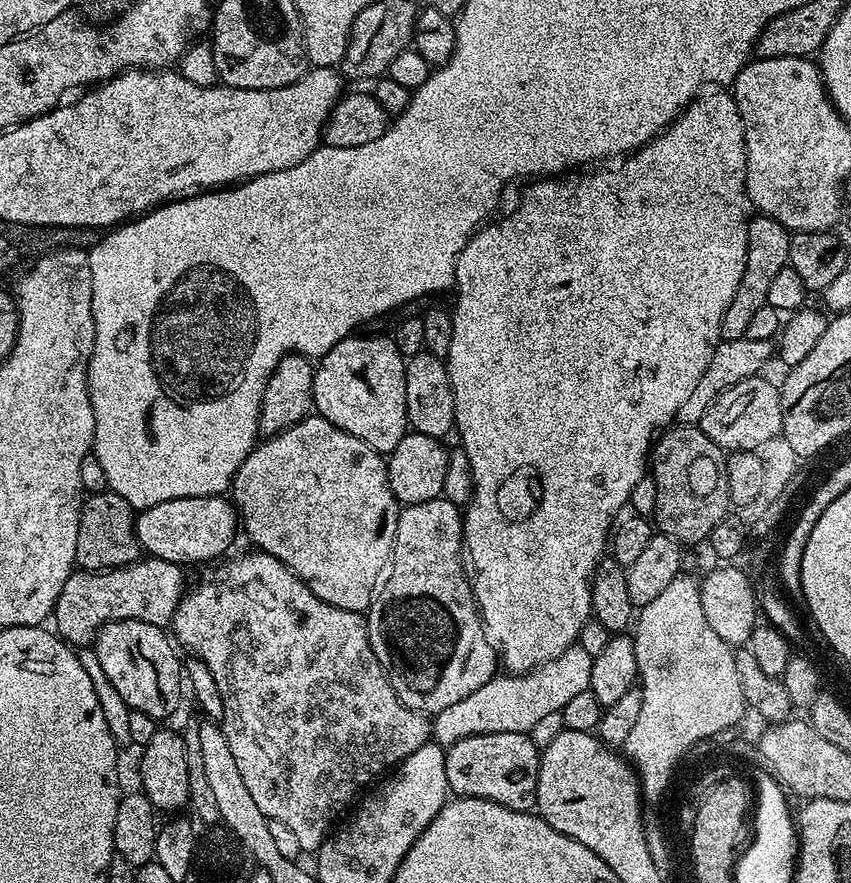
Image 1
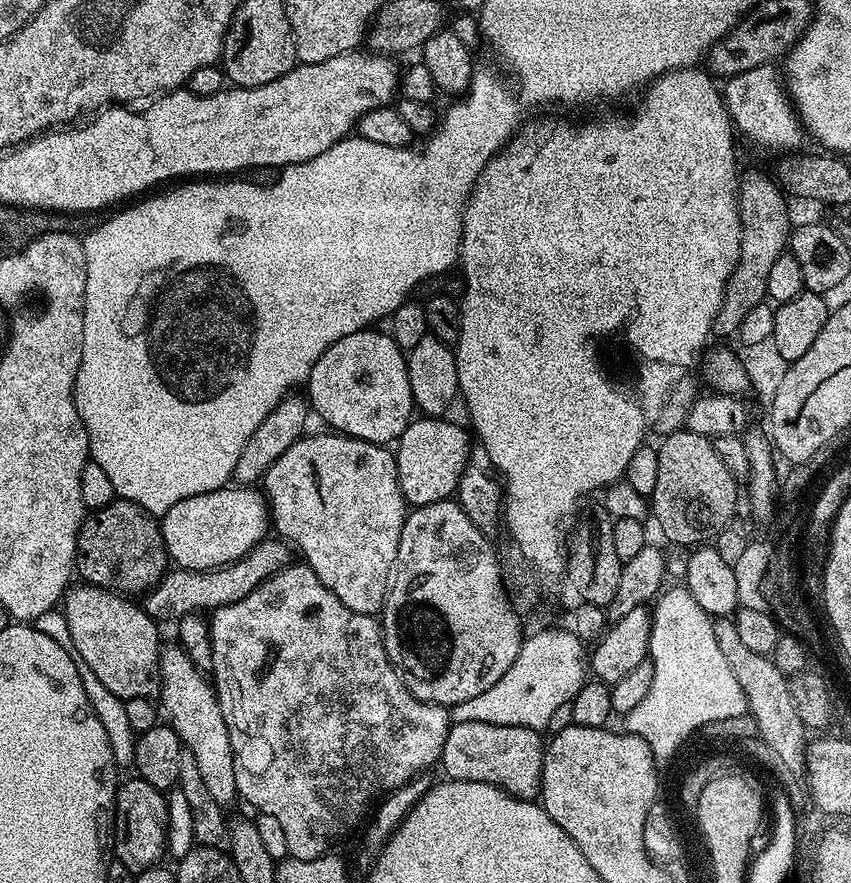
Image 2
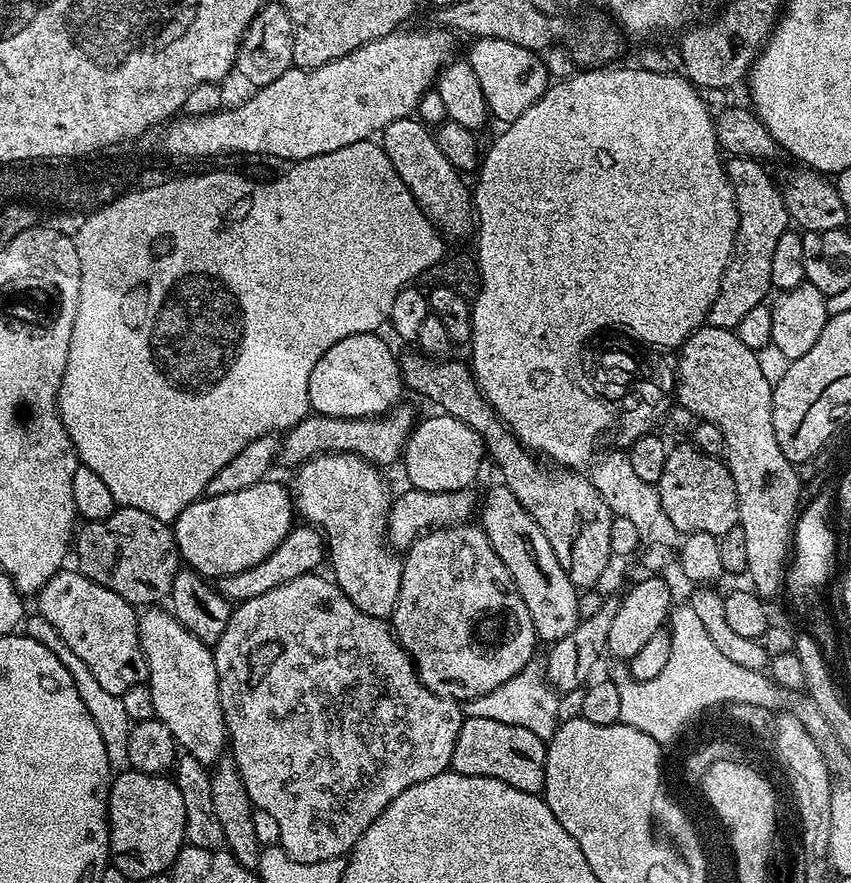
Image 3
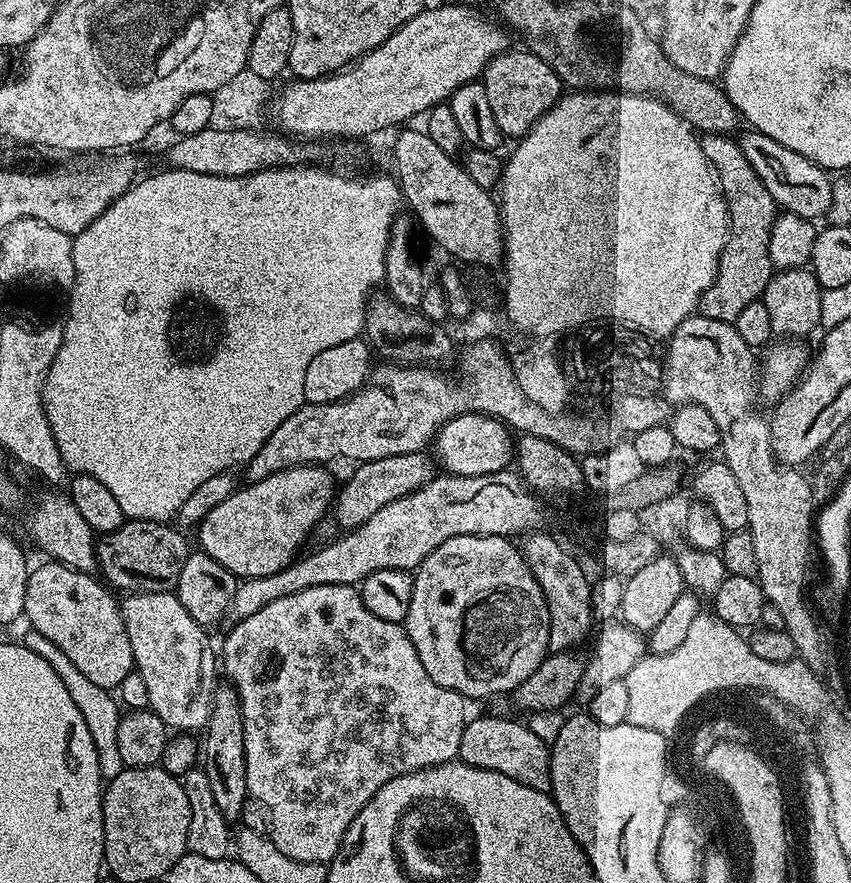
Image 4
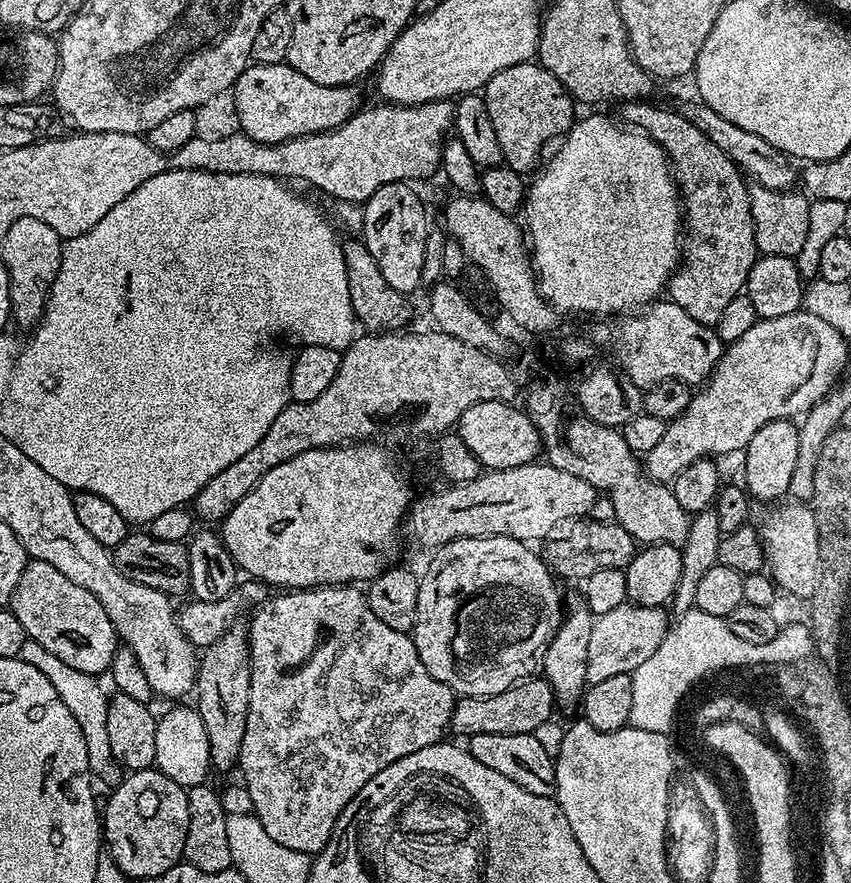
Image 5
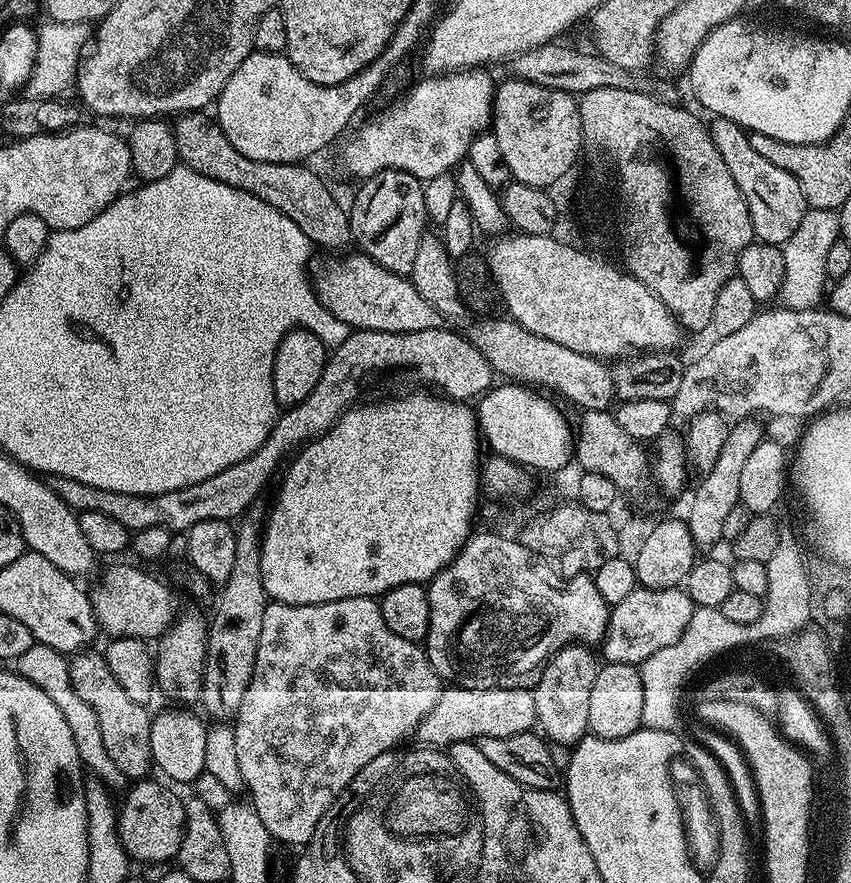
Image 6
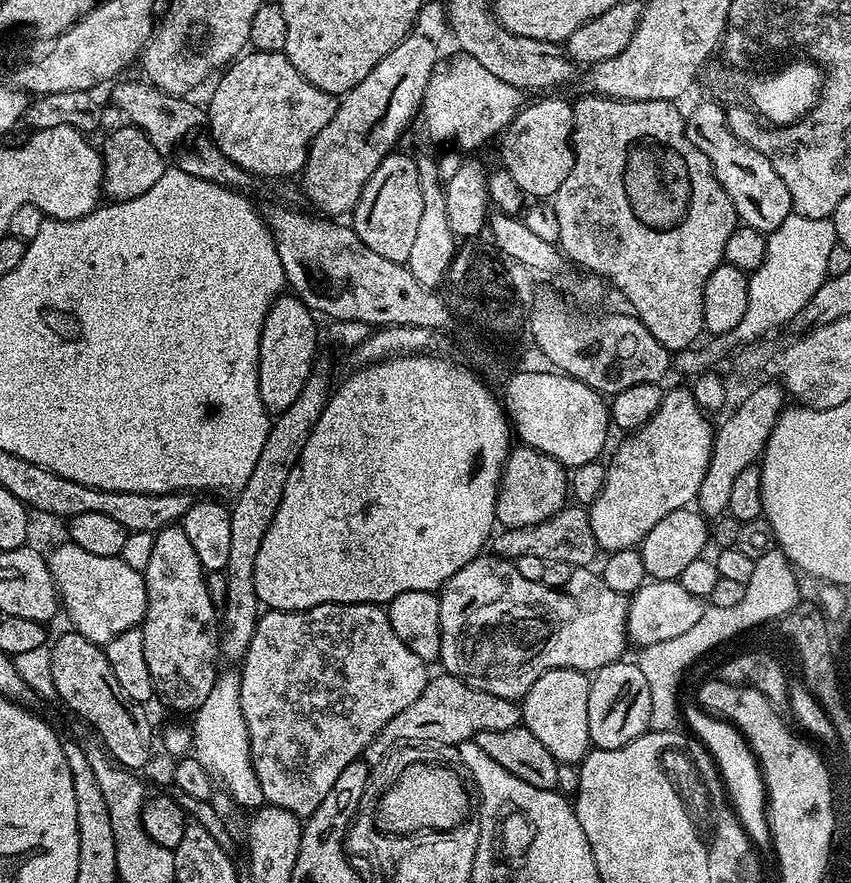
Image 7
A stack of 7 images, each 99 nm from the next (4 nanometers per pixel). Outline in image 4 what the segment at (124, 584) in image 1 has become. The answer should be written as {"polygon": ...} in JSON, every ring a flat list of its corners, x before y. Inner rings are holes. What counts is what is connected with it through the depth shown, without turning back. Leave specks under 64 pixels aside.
{"polygon":[[411,452,357,463,353,467,356,469,352,477,341,488,339,485,334,496,334,512,336,508,336,520,341,524,341,529,351,530,362,526,371,516,378,514,382,506,429,484,438,474,438,468,433,459,427,456,424,452]]}

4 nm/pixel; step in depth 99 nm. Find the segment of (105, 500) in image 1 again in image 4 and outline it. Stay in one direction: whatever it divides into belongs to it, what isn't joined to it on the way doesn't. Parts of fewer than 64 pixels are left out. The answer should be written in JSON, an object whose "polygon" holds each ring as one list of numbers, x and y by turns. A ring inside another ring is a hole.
{"polygon":[[125,519,118,530,103,533,96,541,99,575,113,589,121,588,124,594,173,591,190,551,188,540,183,535,187,536,179,527,168,522,159,524,153,520]]}

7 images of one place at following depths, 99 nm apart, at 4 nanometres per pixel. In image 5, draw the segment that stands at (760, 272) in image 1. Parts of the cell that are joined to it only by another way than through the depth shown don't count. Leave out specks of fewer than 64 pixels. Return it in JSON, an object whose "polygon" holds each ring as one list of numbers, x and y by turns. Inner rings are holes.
{"polygon":[[652,102,625,103,623,119,639,131,647,132,668,153,686,205,686,236,692,239,683,249,682,263,668,280,666,292,672,303,682,306,694,322,715,326,726,305,745,291,750,266,754,266,758,255,750,184,735,161,693,122,687,121,679,111,655,108,648,103]]}

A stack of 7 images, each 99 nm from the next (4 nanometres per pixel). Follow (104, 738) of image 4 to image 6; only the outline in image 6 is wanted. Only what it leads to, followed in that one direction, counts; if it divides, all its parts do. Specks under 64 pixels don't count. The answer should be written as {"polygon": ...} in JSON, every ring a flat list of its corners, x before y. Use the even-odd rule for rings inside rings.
{"polygon":[[33,642,30,650,26,650,26,654,18,654,14,662,14,670,19,676,26,678,26,682,34,682,34,686,38,686,38,690,42,690,54,702,54,706,58,706,58,710,62,710,62,718,66,718,66,723,70,726,70,734,74,734,74,746,78,746,80,762,85,769,110,790,117,790,116,788,120,787,123,789,126,778,122,770,118,770,114,758,106,754,106,746,102,743,102,726,98,726,98,714,94,714,94,710,90,710,90,706,86,706,82,698,78,698,70,682,68,661,69,657,65,653,45,644]]}

